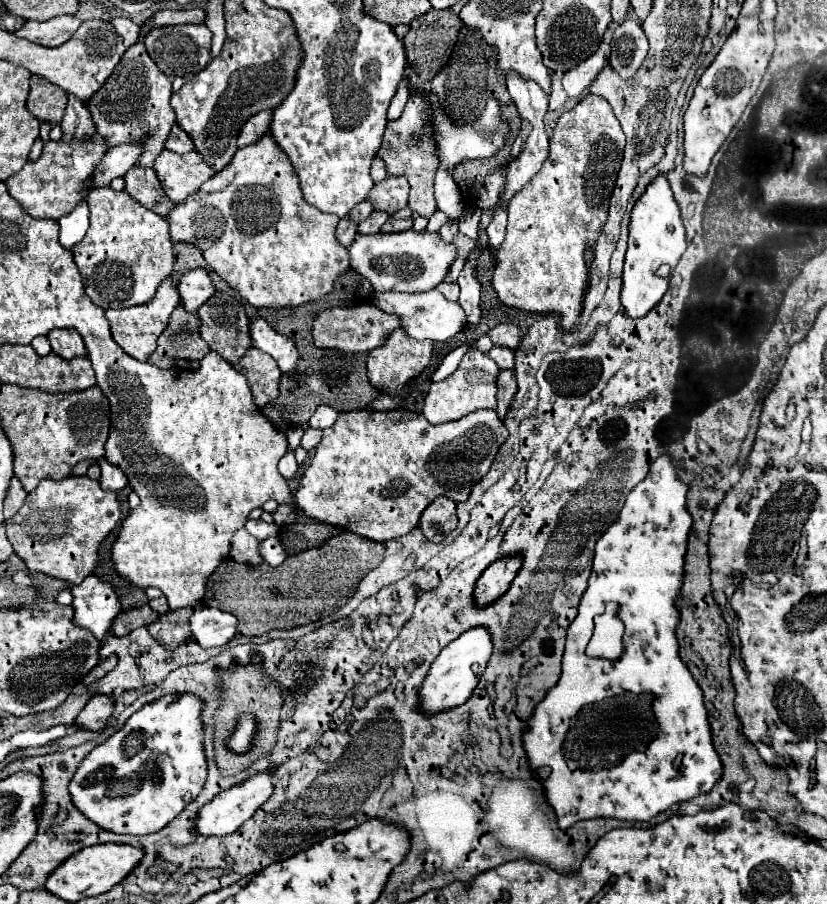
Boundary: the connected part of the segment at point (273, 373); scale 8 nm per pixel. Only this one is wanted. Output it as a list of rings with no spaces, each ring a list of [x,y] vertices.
[[[248,348],[246,354],[234,364],[238,372],[248,378],[248,386],[254,396],[254,404],[262,408],[264,404],[278,398],[278,384],[280,384],[280,370],[272,356],[264,354],[258,348]]]

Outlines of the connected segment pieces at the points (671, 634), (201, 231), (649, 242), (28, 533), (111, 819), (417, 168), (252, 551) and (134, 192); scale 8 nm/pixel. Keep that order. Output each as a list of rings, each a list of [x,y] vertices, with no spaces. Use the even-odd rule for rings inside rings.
[[[664,454],[658,460],[654,460],[648,476],[628,494],[618,520],[596,542],[594,566],[592,566],[592,574],[588,580],[588,588],[580,600],[578,614],[568,628],[566,652],[562,658],[562,676],[560,676],[558,684],[554,688],[550,688],[550,692],[546,694],[546,700],[542,700],[542,704],[538,704],[538,708],[534,710],[534,716],[530,718],[530,730],[526,732],[528,760],[534,770],[544,768],[544,766],[550,768],[550,774],[544,778],[544,788],[546,788],[546,798],[552,804],[556,818],[558,818],[558,826],[562,830],[566,830],[572,824],[576,824],[578,820],[586,820],[586,818],[618,818],[618,820],[628,820],[628,822],[648,822],[654,816],[658,816],[660,812],[668,810],[672,804],[680,804],[680,802],[692,800],[700,794],[708,794],[712,790],[712,786],[722,778],[722,762],[712,744],[712,730],[710,730],[708,712],[704,706],[704,694],[702,694],[698,682],[694,680],[694,676],[690,674],[690,670],[686,668],[686,664],[680,660],[680,644],[676,638],[676,626],[680,622],[680,612],[676,608],[676,600],[678,600],[682,584],[684,584],[684,560],[686,560],[686,550],[688,550],[688,532],[692,528],[692,514],[688,512],[688,496],[686,496],[688,482],[684,482],[680,478],[680,474],[684,474],[684,472],[686,472],[684,464],[676,462],[670,454]],[[604,602],[620,604],[620,618],[624,622],[624,638],[622,638],[624,654],[618,662],[606,662],[606,660],[586,656],[588,626],[592,624],[594,616],[598,616],[598,612],[602,612]]]
[[[270,134],[248,148],[240,148],[224,170],[216,172],[194,196],[188,196],[170,212],[168,224],[172,242],[190,242],[198,246],[206,264],[256,308],[300,306],[318,300],[326,296],[332,290],[334,280],[350,268],[348,250],[334,238],[338,216],[318,212],[318,208],[310,208],[310,204],[302,200],[292,164],[274,144]]]
[[[658,174],[648,184],[646,192],[636,200],[630,214],[628,234],[630,236],[622,276],[622,306],[632,318],[640,318],[648,310],[652,310],[668,290],[668,278],[658,276],[656,270],[662,264],[674,268],[686,250],[686,230],[682,224],[682,212],[670,190],[666,174]]]
[[[68,476],[62,480],[42,480],[28,496],[28,510],[18,510],[6,520],[6,534],[14,552],[30,570],[80,584],[92,574],[98,562],[98,546],[120,522],[120,506],[114,492],[104,492],[88,476]]]
[[[168,694],[144,704],[134,712],[126,724],[106,742],[94,748],[82,760],[74,780],[70,782],[70,796],[76,808],[90,816],[100,828],[118,834],[150,834],[172,822],[204,788],[208,766],[204,752],[204,722],[200,720],[204,700],[196,694]]]
[[[418,92],[410,94],[400,118],[388,122],[378,156],[386,162],[386,172],[390,176],[408,178],[410,182],[408,208],[424,218],[430,218],[438,210],[436,198],[434,198],[434,176],[438,170],[438,156],[436,156],[436,140],[434,140],[434,130],[432,130],[430,108],[428,108],[428,102]]]
[[[240,528],[232,538],[232,546],[230,546],[232,560],[242,564],[262,564],[262,558],[258,556],[258,544],[260,542],[252,534]]]
[[[134,166],[130,168],[130,172],[126,172],[124,180],[126,180],[124,190],[128,190],[128,194],[134,196],[134,200],[138,200],[142,206],[156,212],[158,216],[166,218],[168,212],[174,208],[174,202],[164,194],[160,180],[152,168]]]

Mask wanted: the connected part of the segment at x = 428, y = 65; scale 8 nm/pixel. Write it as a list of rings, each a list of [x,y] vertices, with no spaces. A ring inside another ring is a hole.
[[[452,8],[430,10],[424,16],[418,16],[416,20],[410,22],[410,32],[404,38],[406,60],[408,60],[408,68],[418,76],[418,84],[422,88],[428,88],[430,80],[438,74],[438,70],[442,70],[442,66],[450,58],[460,28],[462,28],[462,22]]]

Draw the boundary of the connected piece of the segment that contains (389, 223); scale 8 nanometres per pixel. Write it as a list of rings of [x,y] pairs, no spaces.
[[[388,218],[386,220],[386,224],[382,226],[382,230],[380,232],[384,232],[384,234],[392,234],[392,232],[404,232],[404,230],[410,230],[412,228],[412,218],[404,218],[404,220],[400,220],[400,218]]]

